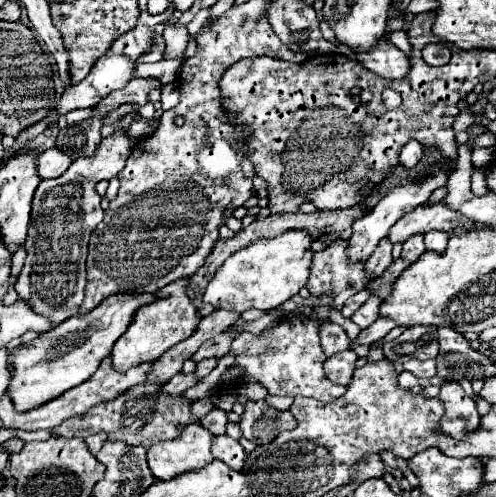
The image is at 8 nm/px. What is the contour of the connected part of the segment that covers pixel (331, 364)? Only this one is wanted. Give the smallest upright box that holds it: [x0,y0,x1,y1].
[323,350,357,386]

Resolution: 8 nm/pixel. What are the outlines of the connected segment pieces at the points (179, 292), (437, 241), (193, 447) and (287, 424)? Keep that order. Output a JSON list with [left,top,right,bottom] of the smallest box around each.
[[111,280,199,372],[425,232,449,252],[147,422,213,480],[241,400,297,446]]

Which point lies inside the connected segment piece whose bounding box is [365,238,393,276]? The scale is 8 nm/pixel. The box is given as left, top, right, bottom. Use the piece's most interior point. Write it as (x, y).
(381, 258)

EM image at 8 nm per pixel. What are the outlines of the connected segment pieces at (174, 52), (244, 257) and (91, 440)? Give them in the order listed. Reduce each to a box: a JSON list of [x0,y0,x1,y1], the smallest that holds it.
[[163,10,195,60],[203,230,313,314],[85,432,107,454]]

